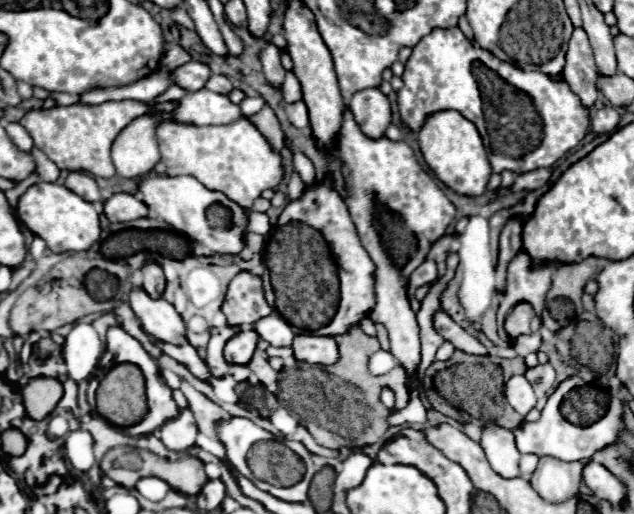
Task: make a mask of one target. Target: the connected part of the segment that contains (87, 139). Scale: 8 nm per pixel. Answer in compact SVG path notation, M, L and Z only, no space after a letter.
M110 100L110 102L98 104L98 106L72 104L72 106L54 106L50 110L32 110L20 120L20 124L28 130L36 148L72 148L72 150L44 150L46 156L58 168L88 172L88 174L100 176L100 178L112 178L116 174L116 170L110 160L110 148L112 148L116 136L134 118L140 118L146 114L156 114L156 116L172 114L176 108L178 108L178 100L154 102L154 104L138 102L138 100L122 100L122 102Z

